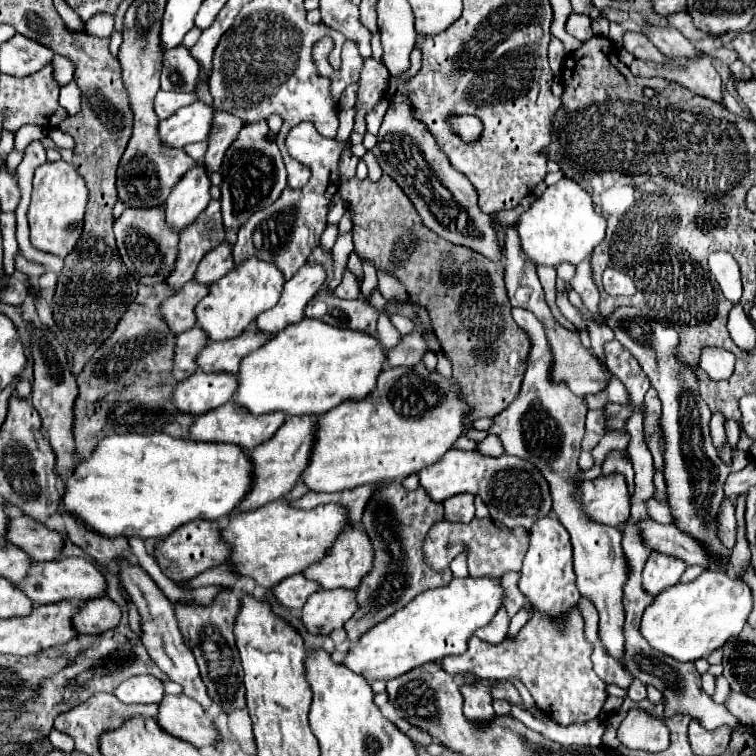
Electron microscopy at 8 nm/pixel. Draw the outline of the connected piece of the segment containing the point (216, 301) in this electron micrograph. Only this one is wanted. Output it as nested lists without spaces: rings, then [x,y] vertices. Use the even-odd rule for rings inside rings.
[[[248,259],[242,265],[236,265],[222,279],[210,285],[210,293],[196,305],[196,325],[208,335],[210,341],[224,341],[242,335],[250,329],[256,315],[274,307],[280,299],[284,279],[278,275],[276,267],[270,263],[258,263],[258,259]]]

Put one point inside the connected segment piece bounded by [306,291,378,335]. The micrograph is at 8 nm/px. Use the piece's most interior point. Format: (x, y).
(357, 315)

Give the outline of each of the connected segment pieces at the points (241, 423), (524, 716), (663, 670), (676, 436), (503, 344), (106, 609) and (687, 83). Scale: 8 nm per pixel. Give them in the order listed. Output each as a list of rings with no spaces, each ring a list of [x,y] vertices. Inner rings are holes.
[[[228,401],[226,405],[220,405],[218,409],[200,415],[190,427],[190,439],[208,443],[234,443],[242,451],[252,451],[260,443],[268,441],[282,423],[282,415],[260,415],[258,419],[254,419],[254,415],[248,415],[248,411],[238,411],[238,407],[234,407],[234,403]]]
[[[512,705],[512,713],[518,721],[522,721],[532,731],[544,735],[550,741],[562,743],[562,745],[586,745],[586,747],[598,747],[604,731],[604,723],[600,719],[584,721],[569,726],[563,726],[548,718],[546,721],[538,720],[528,711],[522,711]]]
[[[626,527],[624,539],[622,539],[622,549],[624,549],[624,555],[630,563],[630,579],[624,587],[624,611],[626,611],[626,627],[624,627],[624,631],[626,631],[626,659],[624,659],[624,665],[626,665],[626,669],[632,673],[632,677],[640,679],[646,685],[654,685],[658,691],[662,691],[664,713],[668,717],[678,715],[678,713],[686,713],[692,719],[696,719],[704,729],[710,729],[710,731],[718,729],[722,725],[728,725],[730,729],[738,727],[740,721],[724,705],[714,703],[712,697],[702,691],[700,675],[698,675],[694,663],[678,663],[666,655],[658,655],[658,651],[648,647],[646,639],[642,639],[642,635],[638,631],[640,617],[642,617],[642,611],[654,601],[652,595],[646,595],[646,591],[642,591],[642,583],[640,583],[640,579],[642,579],[640,573],[642,573],[642,567],[650,555],[650,551],[646,551],[646,547],[642,547],[642,541],[638,539],[638,535],[634,535],[634,527]]]
[[[624,309],[620,313],[614,313],[608,317],[608,325],[610,329],[616,333],[616,339],[636,357],[636,361],[640,363],[642,371],[646,373],[646,377],[650,379],[650,385],[658,391],[658,397],[662,401],[662,431],[664,431],[664,445],[662,445],[662,457],[664,457],[664,479],[666,479],[666,503],[672,511],[674,517],[674,525],[682,531],[688,533],[690,537],[694,537],[696,541],[702,543],[702,547],[708,551],[708,555],[714,559],[714,569],[728,573],[728,565],[730,565],[730,549],[726,549],[722,545],[722,541],[716,537],[718,533],[718,513],[720,513],[720,505],[724,501],[724,481],[730,475],[730,467],[722,467],[714,445],[712,445],[712,437],[710,437],[710,429],[708,429],[708,421],[710,421],[710,409],[706,405],[706,401],[702,399],[702,395],[698,393],[698,377],[696,377],[696,369],[690,367],[688,363],[678,359],[678,333],[674,331],[674,327],[670,325],[662,325],[654,319],[648,319],[642,315],[642,311],[634,309]]]
[[[382,175],[376,183],[356,177],[342,181],[338,193],[352,211],[352,239],[358,257],[372,261],[378,271],[394,275],[410,297],[428,309],[434,335],[452,363],[452,377],[470,407],[464,417],[462,434],[477,419],[494,417],[498,411],[504,411],[520,391],[532,347],[526,331],[510,315],[504,265],[468,247],[454,245],[424,227],[414,205],[388,175]]]
[[[98,595],[94,599],[86,599],[80,605],[80,611],[74,613],[72,617],[72,627],[78,633],[100,635],[110,627],[118,627],[118,619],[120,619],[120,607],[114,601]]]
[[[636,59],[632,61],[630,71],[636,77],[662,77],[666,81],[676,81],[700,97],[708,97],[716,103],[722,103],[722,81],[712,67],[712,59],[674,59],[668,65],[656,65]],[[684,63],[686,67],[682,67]]]

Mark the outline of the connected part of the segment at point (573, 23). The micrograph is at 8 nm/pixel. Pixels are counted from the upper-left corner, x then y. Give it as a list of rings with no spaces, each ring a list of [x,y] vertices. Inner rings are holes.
[[[572,13],[570,17],[568,17],[568,21],[566,21],[566,31],[572,35],[572,37],[576,37],[578,41],[588,41],[588,39],[592,39],[592,27],[590,27],[590,17],[586,17],[586,15],[576,15],[576,13]]]

